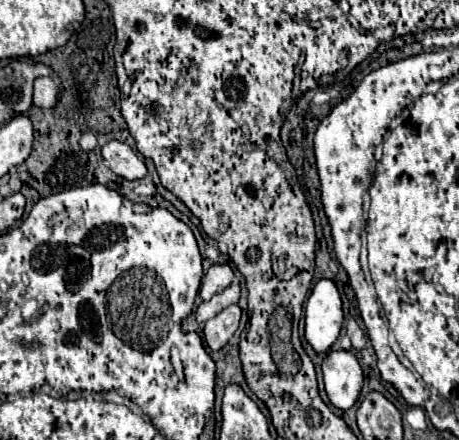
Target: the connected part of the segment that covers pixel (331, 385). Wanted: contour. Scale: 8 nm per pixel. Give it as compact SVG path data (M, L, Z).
M331 350L323 360L323 380L329 402L339 410L349 410L363 388L363 372L353 352Z

